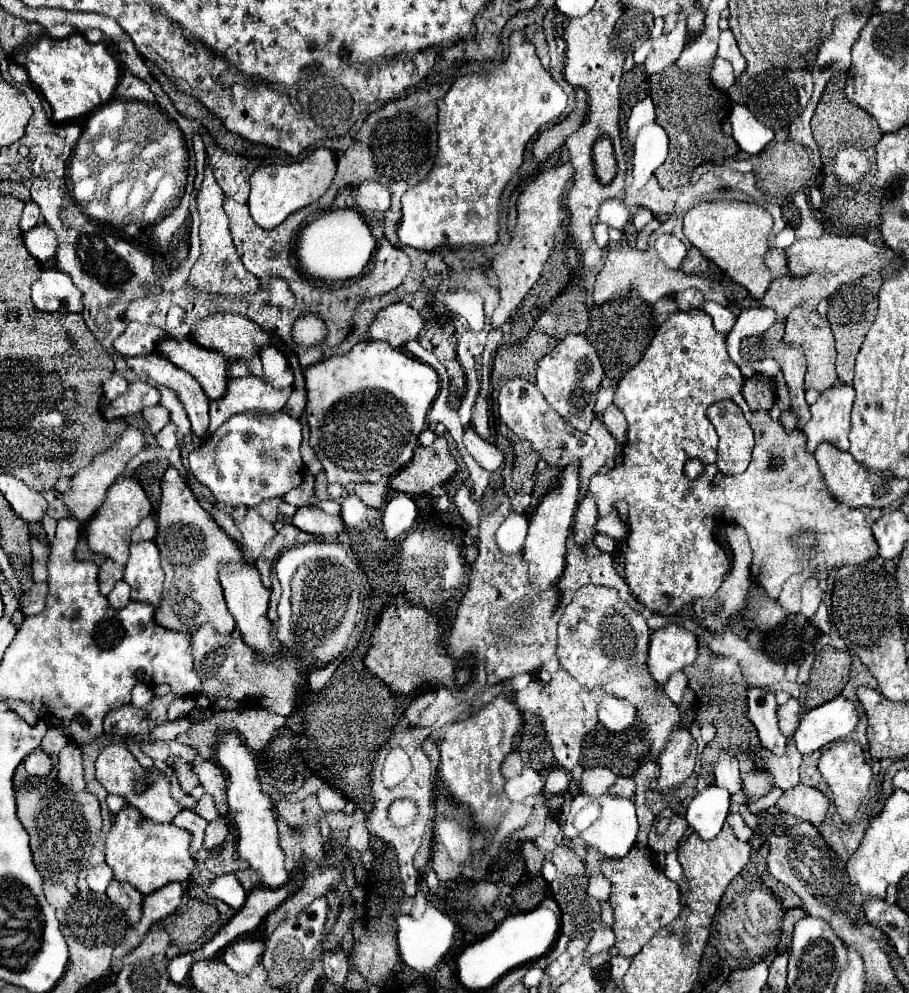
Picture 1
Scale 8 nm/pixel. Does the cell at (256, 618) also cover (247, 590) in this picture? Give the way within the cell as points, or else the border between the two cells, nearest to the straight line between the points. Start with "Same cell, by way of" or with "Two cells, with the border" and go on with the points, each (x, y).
Same cell, by way of (249, 604)

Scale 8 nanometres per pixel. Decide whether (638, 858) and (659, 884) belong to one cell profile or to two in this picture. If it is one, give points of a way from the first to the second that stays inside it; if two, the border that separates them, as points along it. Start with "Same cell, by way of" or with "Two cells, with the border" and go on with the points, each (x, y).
Same cell, by way of (649, 871)

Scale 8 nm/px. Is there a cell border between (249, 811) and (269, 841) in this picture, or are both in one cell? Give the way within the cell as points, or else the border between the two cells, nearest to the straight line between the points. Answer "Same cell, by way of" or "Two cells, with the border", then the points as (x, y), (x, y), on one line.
Same cell, by way of (257, 828)

